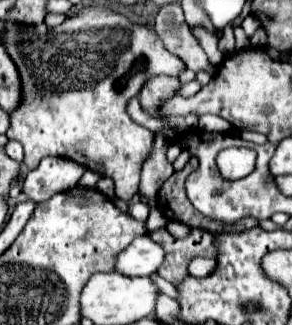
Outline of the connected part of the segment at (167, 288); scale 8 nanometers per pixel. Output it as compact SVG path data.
M157 273L151 275L151 278L162 293L168 295L176 301L178 300L179 294L175 286L161 278Z

